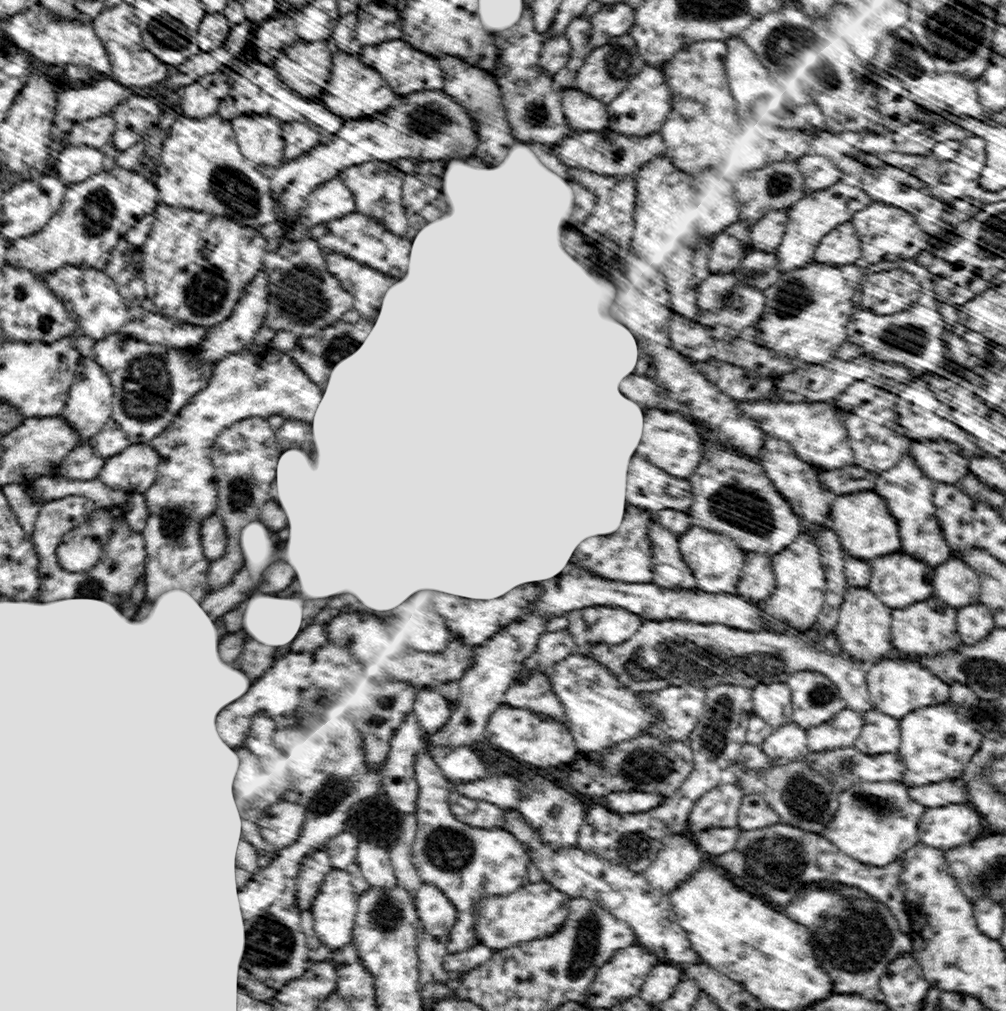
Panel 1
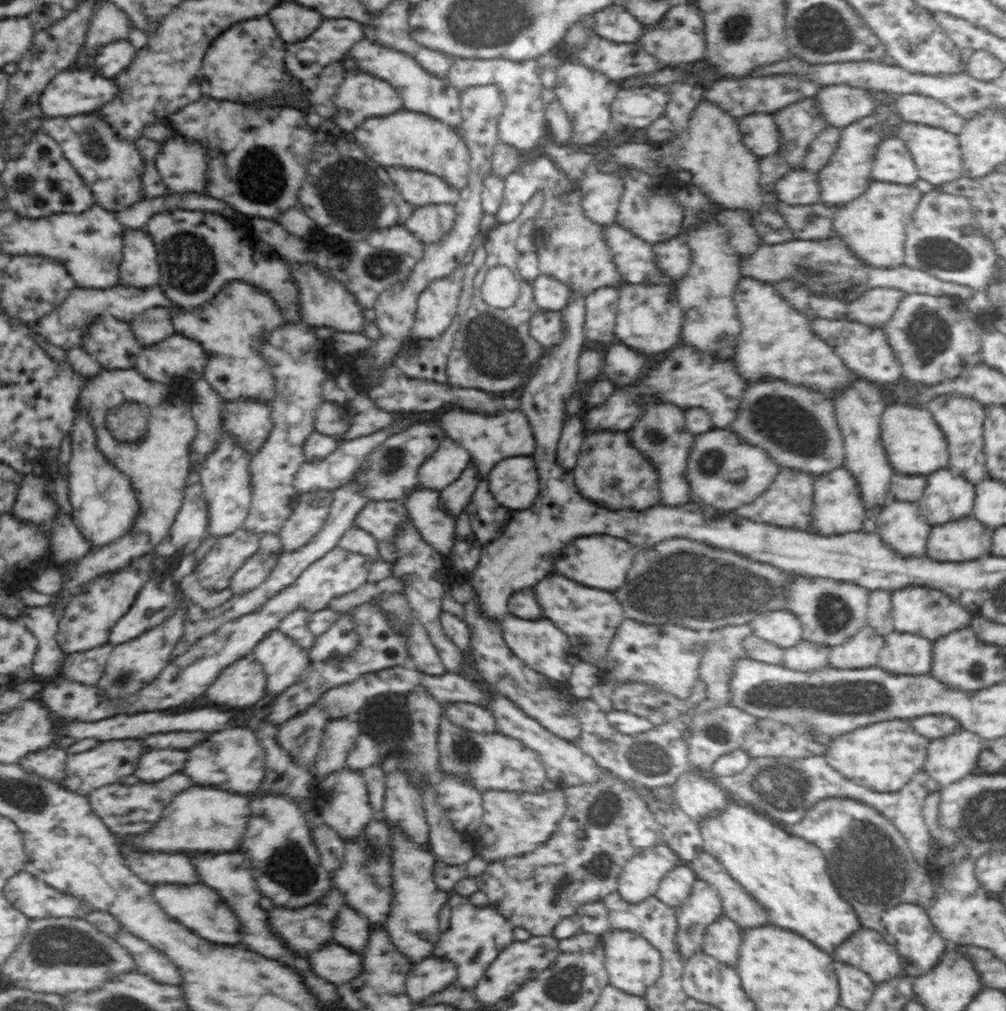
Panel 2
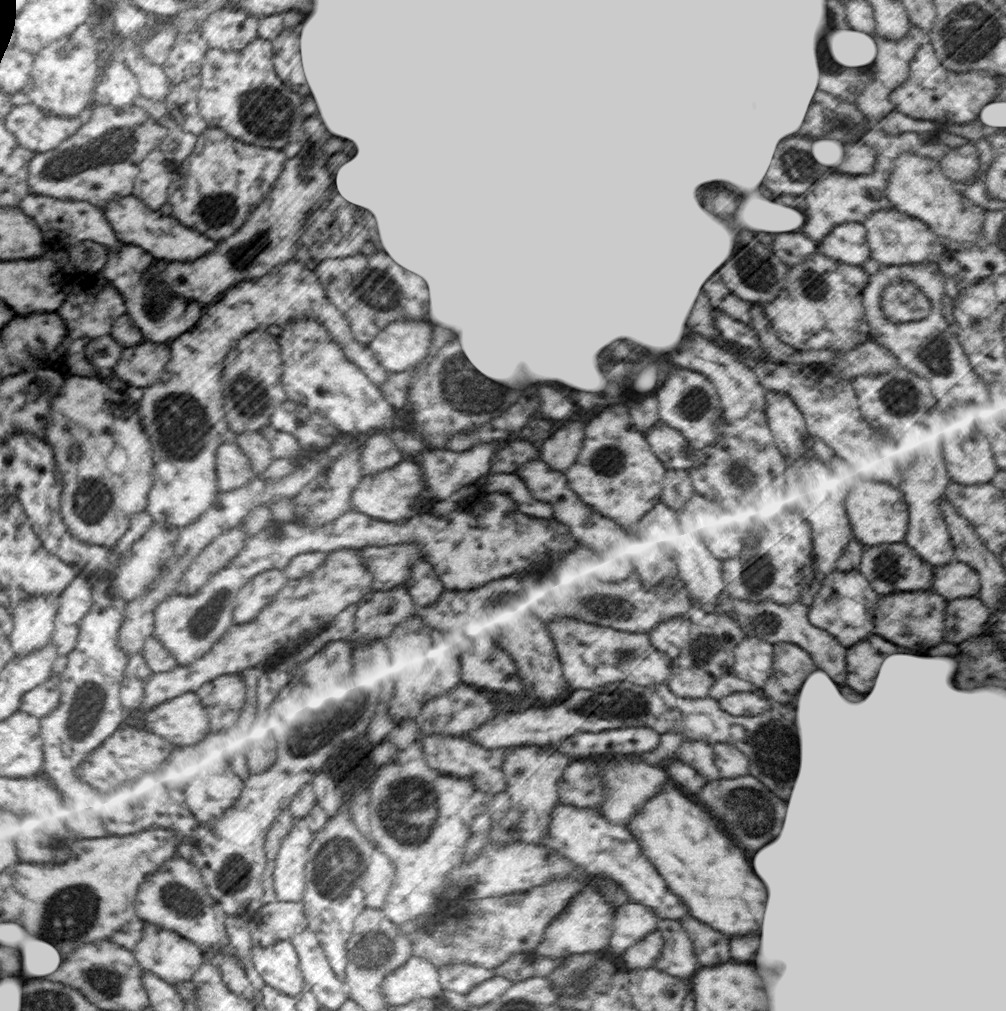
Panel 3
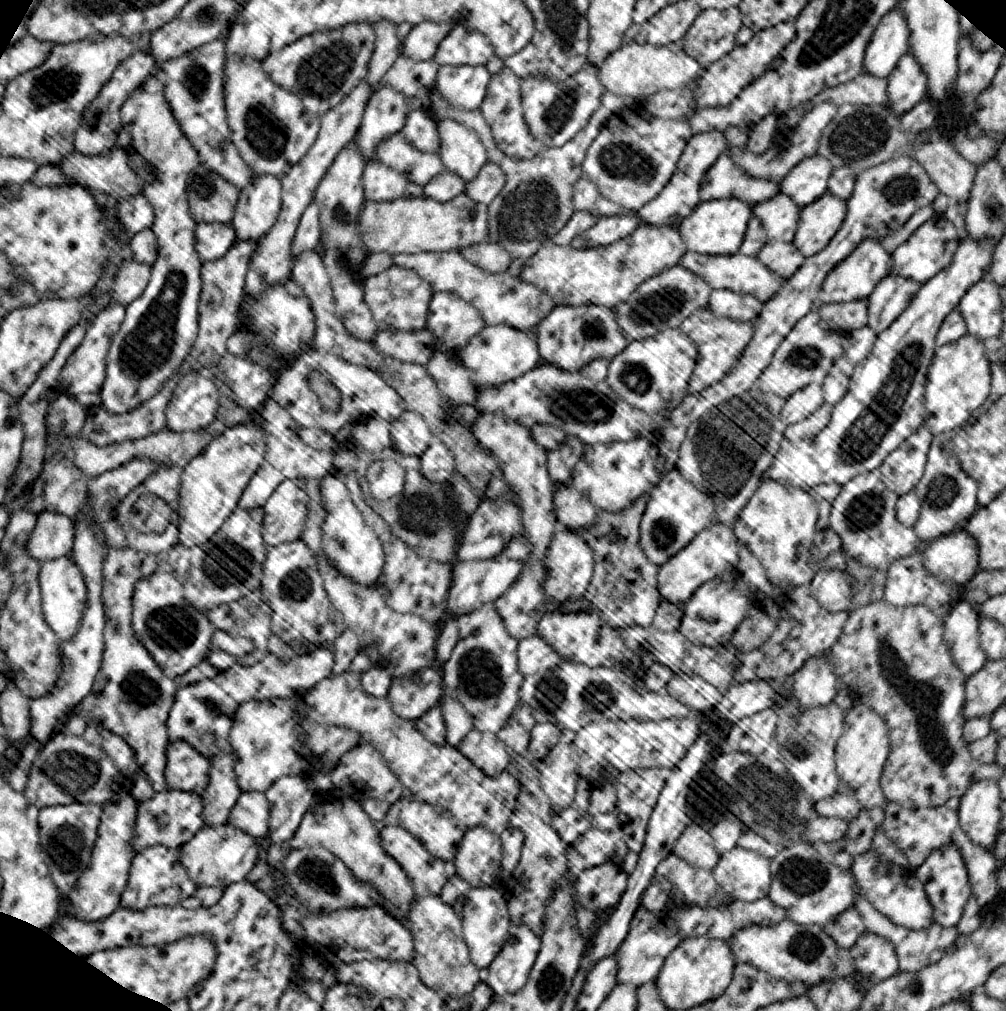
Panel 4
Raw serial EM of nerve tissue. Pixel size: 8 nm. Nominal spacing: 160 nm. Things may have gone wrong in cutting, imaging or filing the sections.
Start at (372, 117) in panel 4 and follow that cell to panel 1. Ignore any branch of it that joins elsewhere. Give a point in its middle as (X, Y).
(821, 174)

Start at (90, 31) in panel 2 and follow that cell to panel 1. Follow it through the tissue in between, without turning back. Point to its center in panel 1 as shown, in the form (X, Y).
(94, 133)

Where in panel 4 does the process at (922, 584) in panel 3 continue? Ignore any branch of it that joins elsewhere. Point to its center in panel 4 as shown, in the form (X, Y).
(780, 215)

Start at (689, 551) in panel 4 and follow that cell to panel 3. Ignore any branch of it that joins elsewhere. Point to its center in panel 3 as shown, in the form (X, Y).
(591, 657)

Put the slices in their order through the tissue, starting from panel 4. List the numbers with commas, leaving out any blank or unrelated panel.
4, 2, 1, 3

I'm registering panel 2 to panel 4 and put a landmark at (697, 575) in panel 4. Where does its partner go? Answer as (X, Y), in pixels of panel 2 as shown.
(557, 612)

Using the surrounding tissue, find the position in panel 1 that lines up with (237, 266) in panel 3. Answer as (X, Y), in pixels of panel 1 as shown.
(223, 346)

